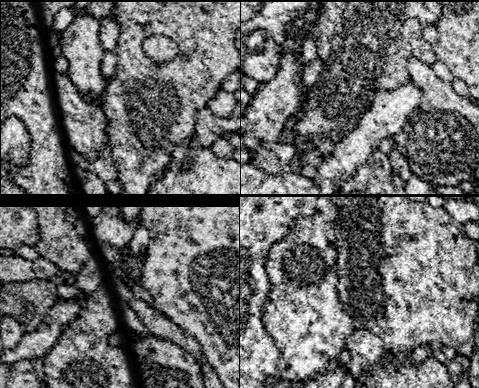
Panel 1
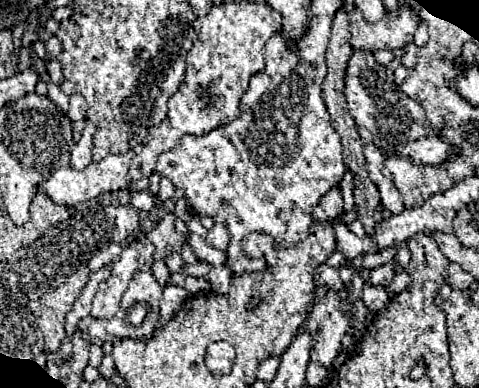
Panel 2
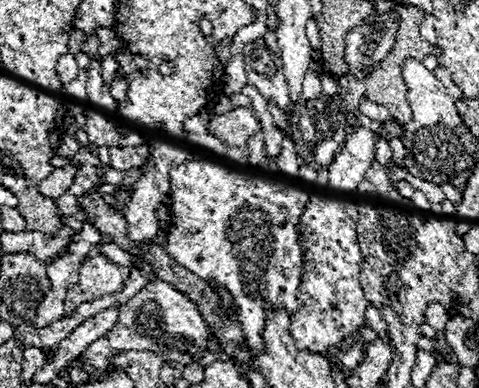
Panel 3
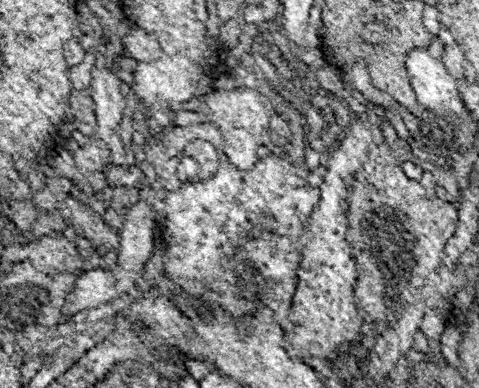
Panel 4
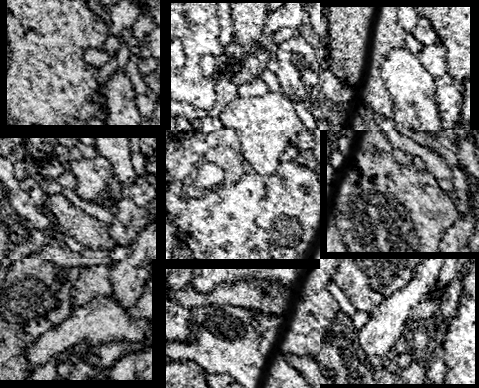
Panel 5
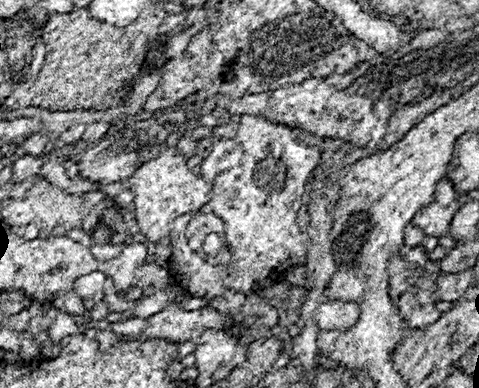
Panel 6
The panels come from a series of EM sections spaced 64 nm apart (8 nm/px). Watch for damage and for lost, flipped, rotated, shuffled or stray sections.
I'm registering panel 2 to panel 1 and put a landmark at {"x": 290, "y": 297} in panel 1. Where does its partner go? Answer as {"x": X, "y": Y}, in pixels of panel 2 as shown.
{"x": 232, "y": 77}

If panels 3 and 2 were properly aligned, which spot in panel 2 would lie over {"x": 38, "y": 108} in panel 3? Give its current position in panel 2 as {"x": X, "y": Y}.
{"x": 378, "y": 362}

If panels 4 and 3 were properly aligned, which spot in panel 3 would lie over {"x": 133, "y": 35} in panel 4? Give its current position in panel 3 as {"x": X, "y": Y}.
{"x": 127, "y": 54}

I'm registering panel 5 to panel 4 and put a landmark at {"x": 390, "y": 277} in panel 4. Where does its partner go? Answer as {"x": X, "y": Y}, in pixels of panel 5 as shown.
{"x": 374, "y": 269}

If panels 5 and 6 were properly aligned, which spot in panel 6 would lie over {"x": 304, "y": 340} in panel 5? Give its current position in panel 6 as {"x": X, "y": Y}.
{"x": 382, "y": 119}

